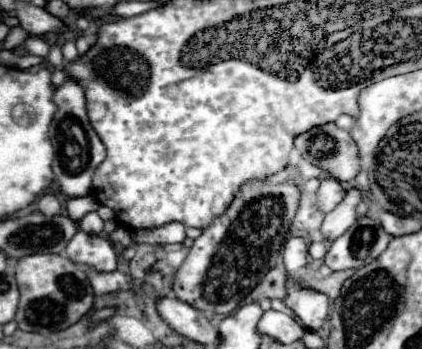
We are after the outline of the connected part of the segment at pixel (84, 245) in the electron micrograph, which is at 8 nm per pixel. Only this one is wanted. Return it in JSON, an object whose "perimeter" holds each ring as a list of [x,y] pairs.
{"perimeter":[[[77,232],[67,244],[67,256],[75,264],[83,264],[97,272],[113,272],[117,268],[117,256],[107,238],[91,236],[87,232]]]}

